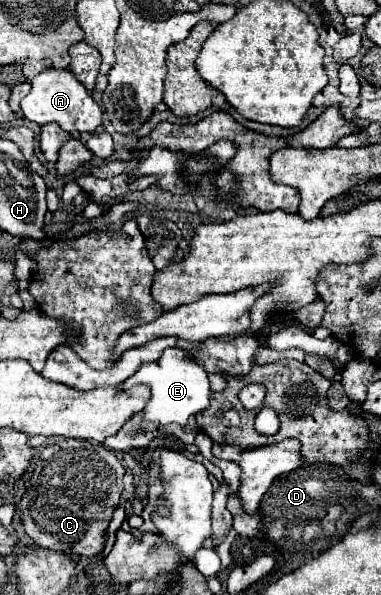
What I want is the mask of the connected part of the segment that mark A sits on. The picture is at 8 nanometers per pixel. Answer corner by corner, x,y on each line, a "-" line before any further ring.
48,68
36,78
32,78
32,90
28,96
20,102
24,118
44,126
48,122
60,124
66,132
78,130
78,132
94,132
98,126
102,126
102,108
92,100
90,92
76,80
76,76
70,70
56,70

